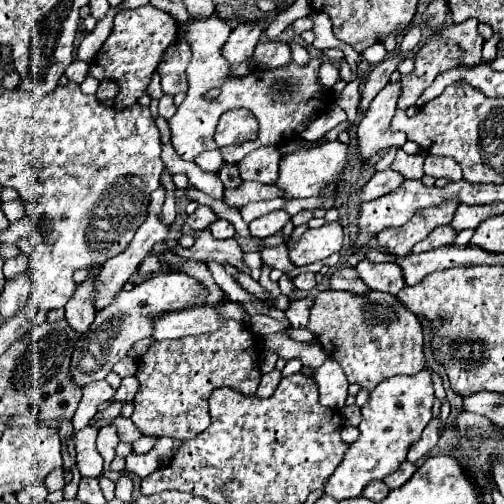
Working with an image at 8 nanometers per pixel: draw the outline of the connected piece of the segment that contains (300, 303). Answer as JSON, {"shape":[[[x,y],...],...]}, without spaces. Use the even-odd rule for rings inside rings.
{"shape":[[[306,293],[302,297],[298,297],[296,301],[290,303],[290,307],[286,309],[286,317],[290,319],[292,327],[306,327],[308,325],[308,317],[310,317],[310,309],[312,309],[312,301],[316,299],[316,293]]]}

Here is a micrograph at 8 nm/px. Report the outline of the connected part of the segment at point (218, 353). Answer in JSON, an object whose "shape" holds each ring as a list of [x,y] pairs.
{"shape":[[[226,319],[226,323],[216,333],[204,333],[182,339],[166,339],[154,341],[150,349],[136,361],[136,379],[140,381],[140,391],[134,397],[134,413],[132,421],[144,435],[154,437],[172,437],[178,441],[186,441],[196,437],[206,429],[208,417],[208,397],[218,387],[232,387],[240,393],[254,395],[260,383],[260,337],[254,335],[248,323],[238,323],[234,319]]]}

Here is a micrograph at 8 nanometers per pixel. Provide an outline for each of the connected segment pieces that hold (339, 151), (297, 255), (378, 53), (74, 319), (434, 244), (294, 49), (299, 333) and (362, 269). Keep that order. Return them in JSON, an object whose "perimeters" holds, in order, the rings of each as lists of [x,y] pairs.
{"perimeters":[[[[330,141],[320,147],[312,147],[302,153],[292,153],[284,155],[280,159],[280,169],[278,169],[278,181],[274,183],[284,195],[284,199],[294,199],[294,197],[314,197],[322,191],[322,187],[330,181],[340,181],[342,171],[346,167],[346,157],[348,157],[348,145],[340,141]]],[[[338,221],[324,223],[320,229],[308,229],[302,233],[302,237],[288,247],[288,257],[296,267],[322,261],[342,249],[342,239],[344,235]]],[[[382,42],[376,43],[366,49],[362,55],[370,64],[377,64],[383,61],[387,55],[386,49]]],[[[90,269],[90,279],[86,283],[78,285],[74,297],[64,307],[68,325],[76,333],[80,333],[80,335],[84,335],[90,329],[92,321],[94,321],[94,311],[92,311],[92,277],[96,275],[96,271],[98,269]]],[[[444,225],[444,227],[436,227],[424,241],[420,241],[414,249],[414,253],[422,253],[422,251],[430,251],[430,249],[438,249],[442,245],[450,245],[454,241],[458,233],[452,229],[452,225]]],[[[291,43],[289,46],[293,61],[300,66],[305,65],[309,60],[307,50],[297,43]]],[[[286,329],[286,333],[296,341],[300,343],[318,343],[318,339],[314,337],[314,333],[310,333],[308,329]]],[[[360,261],[356,271],[358,271],[360,279],[368,285],[368,289],[376,289],[376,291],[396,295],[404,287],[404,277],[400,275],[398,265]]]]}

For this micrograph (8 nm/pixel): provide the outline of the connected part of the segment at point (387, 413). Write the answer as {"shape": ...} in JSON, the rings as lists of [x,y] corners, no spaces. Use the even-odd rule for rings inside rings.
{"shape":[[[422,369],[416,375],[400,375],[382,381],[370,391],[368,403],[362,405],[362,421],[358,425],[360,437],[348,445],[348,451],[342,463],[336,467],[324,491],[336,499],[360,497],[362,489],[374,481],[384,479],[386,475],[394,473],[400,463],[406,459],[406,453],[412,443],[420,439],[422,429],[432,419],[432,405],[434,405],[434,389],[432,389],[432,375],[428,369]]]}

